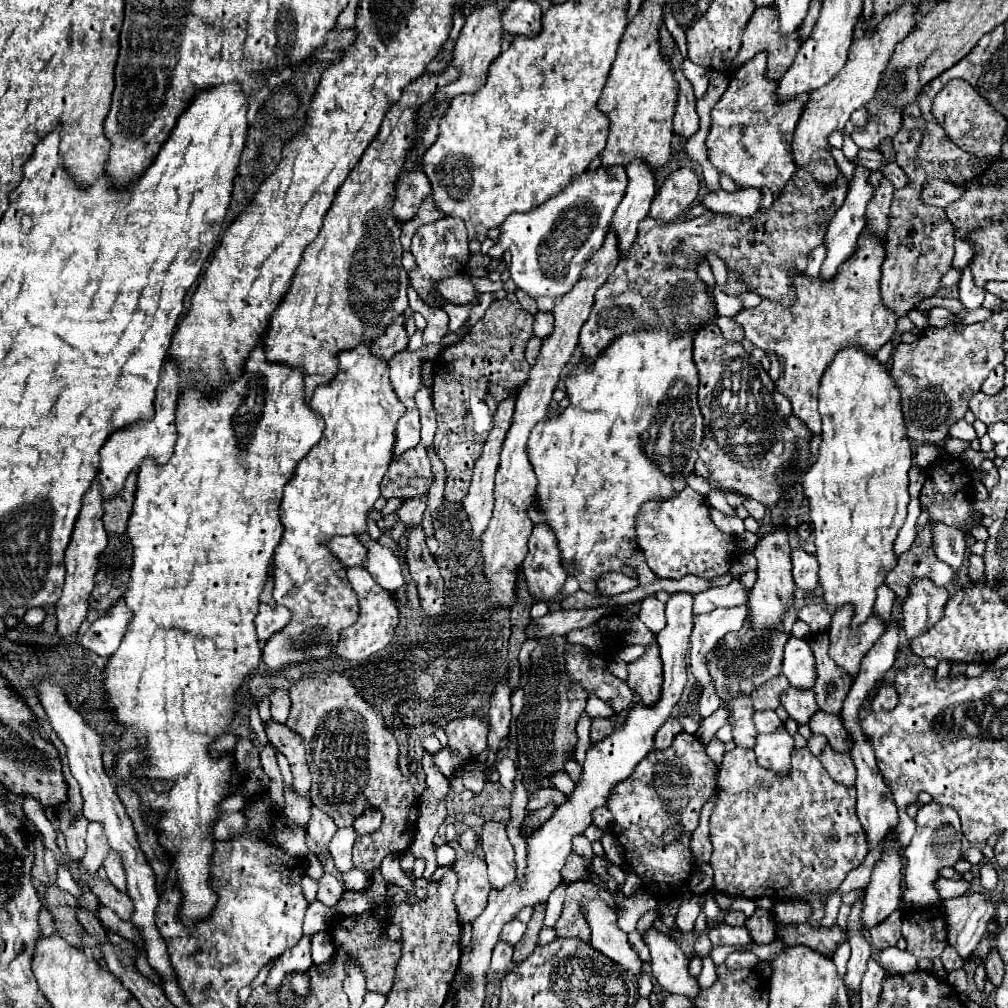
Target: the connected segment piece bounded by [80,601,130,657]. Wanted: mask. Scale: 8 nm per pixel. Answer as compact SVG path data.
M118 601L106 611L106 615L98 617L86 629L86 633L80 637L80 645L100 657L110 657L110 653L118 649L118 641L122 641L126 621L130 621L130 611L126 605L122 605L122 601Z

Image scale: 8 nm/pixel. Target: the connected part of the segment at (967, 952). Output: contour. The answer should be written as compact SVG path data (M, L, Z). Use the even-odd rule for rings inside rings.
M968 893L942 903L942 917L948 925L948 945L968 961L982 937L988 921L994 915L994 905L982 893Z

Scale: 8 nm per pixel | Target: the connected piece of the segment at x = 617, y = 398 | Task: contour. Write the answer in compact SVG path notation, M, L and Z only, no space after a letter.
M694 329L686 331L680 339L674 339L666 331L642 331L642 333L622 335L622 337L614 339L610 343L610 347L596 357L592 367L586 367L580 363L576 369L570 371L570 375L566 379L570 405L562 411L562 415L558 419L548 419L548 421L538 423L530 433L528 457L530 457L532 469L536 473L538 485L536 485L536 491L532 497L532 505L528 507L528 517L532 519L532 523L546 523L556 533L556 541L558 541L558 549L560 549L560 557L562 557L562 567L566 569L568 575L574 575L578 579L580 589L586 593L596 593L598 579L608 571L620 571L628 577L638 577L636 569L626 565L626 559L640 553L638 535L636 535L636 519L638 519L642 507L648 501L662 503L668 497L674 497L674 493L682 493L682 489L686 487L686 479L694 473L696 451L704 439L704 417L700 413L698 399L696 399L698 371L692 361L692 335L694 335Z

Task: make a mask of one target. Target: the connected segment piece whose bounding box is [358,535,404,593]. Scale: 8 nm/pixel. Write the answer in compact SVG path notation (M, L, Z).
M368 535L358 537L358 539L366 541L366 545L370 545L370 561L366 561L366 569L374 577L374 581L390 593L396 593L398 589L402 589L404 577L400 573L398 557L392 553L392 549L388 549L380 543L374 543Z

